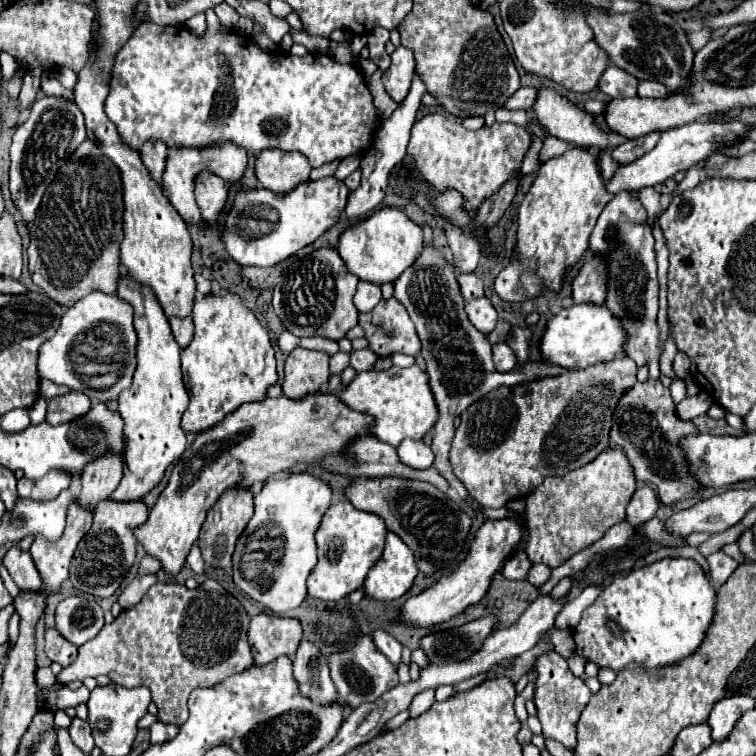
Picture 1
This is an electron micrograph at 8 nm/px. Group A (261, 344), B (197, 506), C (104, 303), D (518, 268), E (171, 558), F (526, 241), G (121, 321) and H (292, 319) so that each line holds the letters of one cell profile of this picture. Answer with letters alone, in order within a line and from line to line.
A
B E
C G
D F
H

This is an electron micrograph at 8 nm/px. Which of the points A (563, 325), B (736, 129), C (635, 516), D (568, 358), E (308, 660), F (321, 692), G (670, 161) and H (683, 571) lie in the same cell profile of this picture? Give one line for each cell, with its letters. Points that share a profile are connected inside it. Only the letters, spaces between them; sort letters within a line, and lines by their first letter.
A D
B G
C
E F
H

